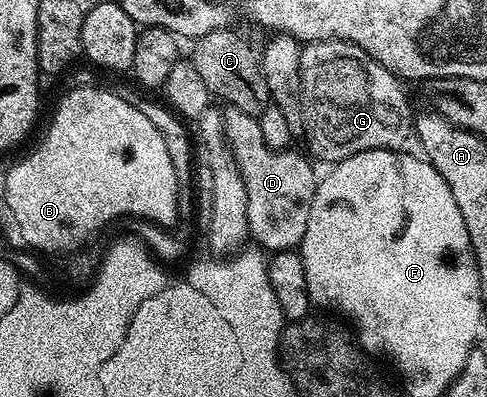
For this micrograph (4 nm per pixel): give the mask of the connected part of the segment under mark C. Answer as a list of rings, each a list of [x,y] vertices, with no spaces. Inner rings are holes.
[[[234,29],[225,31],[213,31],[205,37],[197,40],[193,44],[194,55],[192,54],[192,62],[196,65],[196,69],[200,72],[200,77],[204,80],[204,85],[208,85],[211,96],[226,100],[231,106],[234,106],[249,115],[259,116],[262,110],[270,103],[270,94],[268,93],[268,81],[264,77],[264,69],[259,52],[254,51],[254,47],[242,35],[237,35]]]

